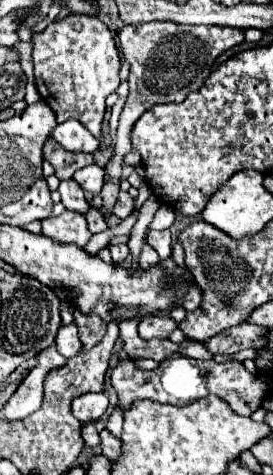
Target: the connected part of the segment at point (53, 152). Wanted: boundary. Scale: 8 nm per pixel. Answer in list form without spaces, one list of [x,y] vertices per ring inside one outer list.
[[[48,138],[44,144],[44,158],[54,166],[58,180],[70,180],[72,174],[88,164],[92,164],[92,154],[82,152],[82,160],[74,158],[74,152],[64,150],[56,140]]]

